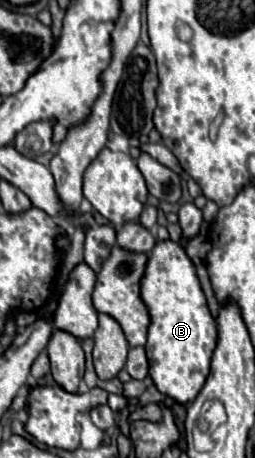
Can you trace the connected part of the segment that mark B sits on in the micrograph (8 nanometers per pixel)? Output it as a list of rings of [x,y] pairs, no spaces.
[[[159,241],[153,247],[141,281],[141,297],[151,315],[145,343],[149,375],[163,395],[181,405],[189,405],[209,375],[211,355],[217,345],[217,325],[209,313],[195,267],[179,243]]]

